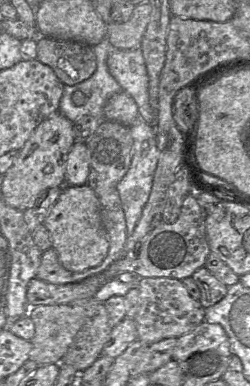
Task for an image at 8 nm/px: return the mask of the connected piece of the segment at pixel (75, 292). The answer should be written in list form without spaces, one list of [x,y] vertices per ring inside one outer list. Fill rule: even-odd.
[[[97,274],[76,283],[55,285],[33,278],[27,287],[27,303],[37,305],[62,305],[95,297],[97,291],[110,279]]]

